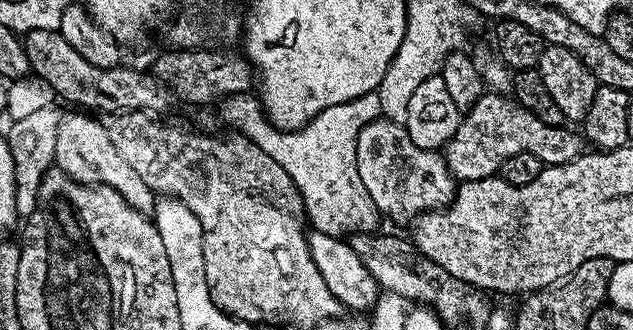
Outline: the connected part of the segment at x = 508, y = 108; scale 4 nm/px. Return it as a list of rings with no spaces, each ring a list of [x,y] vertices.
[[[486,91],[474,103],[471,109],[463,114],[458,129],[455,130],[454,137],[444,148],[444,156],[447,167],[450,169],[454,179],[459,182],[470,182],[493,178],[502,164],[514,157],[517,153],[530,152],[544,161],[545,166],[560,166],[569,161],[579,158],[585,154],[586,140],[579,132],[572,133],[568,127],[556,127],[546,125],[540,118],[535,117],[524,107],[508,98],[505,94],[493,91]]]

